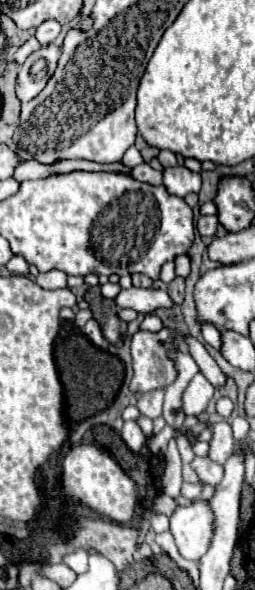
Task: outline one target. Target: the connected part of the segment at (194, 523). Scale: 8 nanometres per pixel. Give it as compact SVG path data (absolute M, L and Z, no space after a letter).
M198 498L192 506L178 506L170 518L170 532L186 560L200 560L212 538L212 510L208 510L208 502Z

